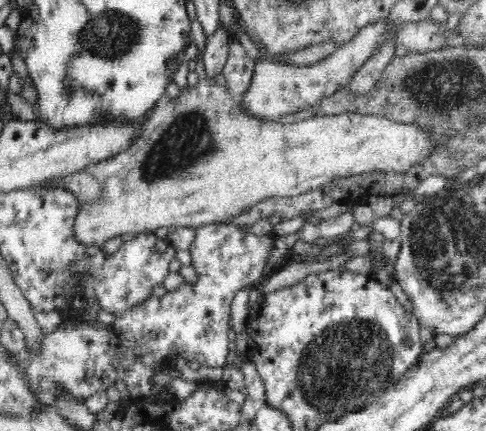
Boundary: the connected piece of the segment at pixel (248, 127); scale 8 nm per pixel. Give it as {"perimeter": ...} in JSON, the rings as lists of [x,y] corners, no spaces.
{"perimeter":[[[198,20],[191,23],[190,35],[197,41],[195,60],[199,81],[195,87],[188,87],[179,97],[155,106],[138,127],[125,151],[91,163],[81,171],[37,185],[36,188],[43,187],[45,190],[71,192],[77,198],[72,238],[79,245],[93,247],[111,237],[159,228],[224,225],[227,219],[239,215],[241,210],[261,199],[301,195],[335,177],[349,177],[349,174],[407,171],[430,154],[430,139],[420,127],[395,123],[382,116],[357,112],[338,112],[331,116],[315,112],[312,117],[292,123],[249,117],[240,108],[238,98],[232,96],[226,87],[204,79],[203,55],[208,38]]]}

